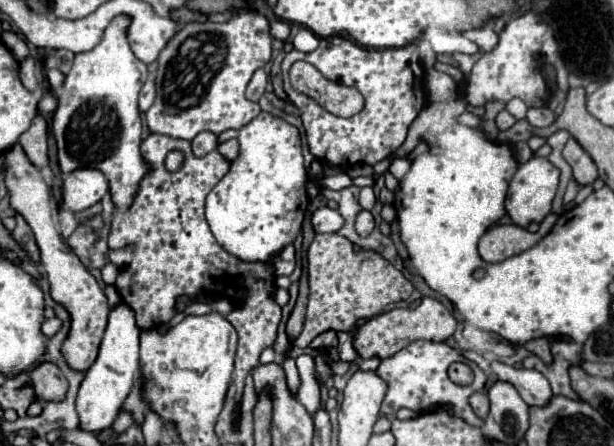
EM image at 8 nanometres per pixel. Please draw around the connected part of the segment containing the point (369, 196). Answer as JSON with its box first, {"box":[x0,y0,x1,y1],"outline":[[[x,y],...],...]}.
{"box":[359,186,375,210],"outline":[[[365,186],[361,188],[361,196],[359,196],[359,204],[365,208],[365,210],[371,210],[375,206],[375,194],[373,194],[373,188]]]}

